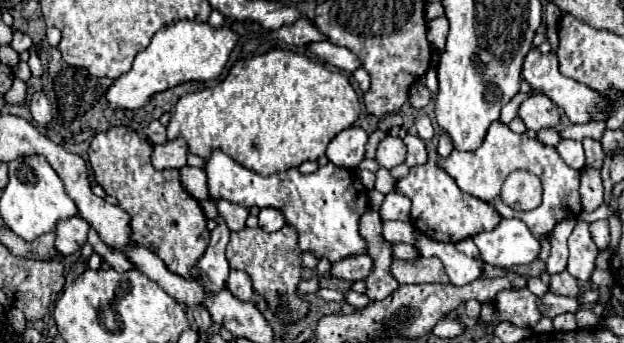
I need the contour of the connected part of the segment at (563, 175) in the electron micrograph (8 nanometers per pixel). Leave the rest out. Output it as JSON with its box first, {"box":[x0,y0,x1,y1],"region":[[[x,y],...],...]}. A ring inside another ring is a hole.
{"box":[438,120,582,238],"region":[[[500,120],[490,124],[488,134],[486,134],[486,138],[478,150],[472,150],[472,152],[452,150],[450,156],[438,154],[438,166],[444,172],[448,172],[464,192],[494,204],[502,218],[520,218],[536,238],[548,236],[560,220],[576,218],[582,210],[580,196],[578,196],[580,172],[566,166],[554,146],[540,144],[536,138],[528,138],[526,134],[516,134],[508,128],[508,124],[500,124]],[[514,168],[516,170],[528,170],[528,172],[536,174],[542,182],[542,202],[540,202],[540,206],[536,206],[530,212],[514,212],[500,198],[502,182],[506,180],[506,176],[510,172],[514,172]]]}

